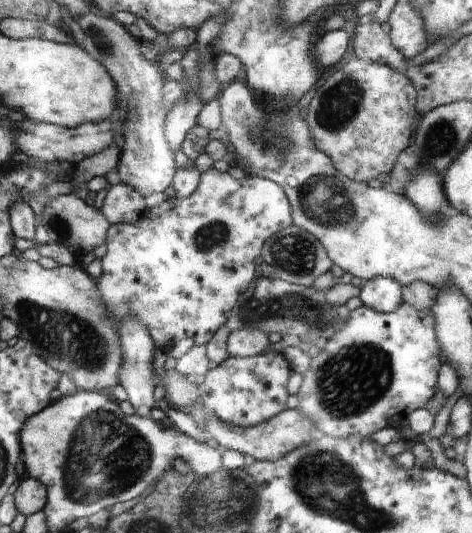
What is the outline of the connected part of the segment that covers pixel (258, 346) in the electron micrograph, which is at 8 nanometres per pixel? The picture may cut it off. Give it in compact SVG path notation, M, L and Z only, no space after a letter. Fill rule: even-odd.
M242 328L228 334L226 349L231 357L260 355L268 347L268 334L259 329Z

